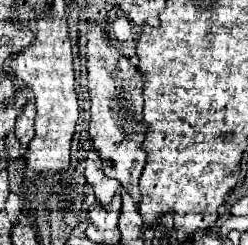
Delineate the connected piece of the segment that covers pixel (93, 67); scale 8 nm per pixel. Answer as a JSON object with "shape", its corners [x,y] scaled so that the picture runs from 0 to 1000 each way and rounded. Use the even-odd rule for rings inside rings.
{"shape":[[[367,106],[351,131],[351,302],[367,392],[367,482],[351,539],[375,571],[375,604],[415,653],[415,702],[480,735],[528,800],[544,800],[544,824],[560,824],[560,718],[585,678],[585,620],[569,612],[585,555],[569,294],[520,253],[520,237],[448,188],[440,147],[407,114]]]}

